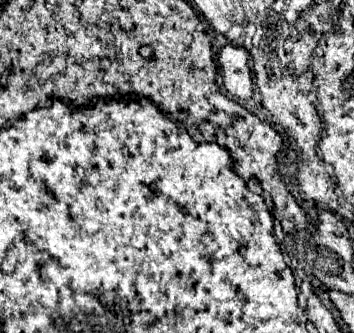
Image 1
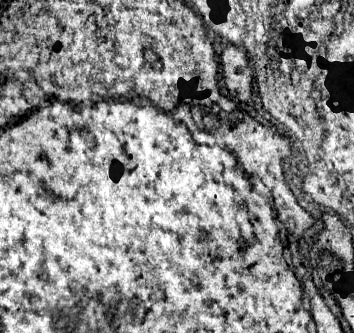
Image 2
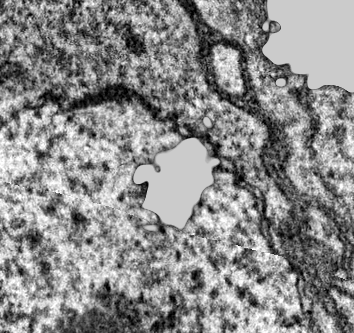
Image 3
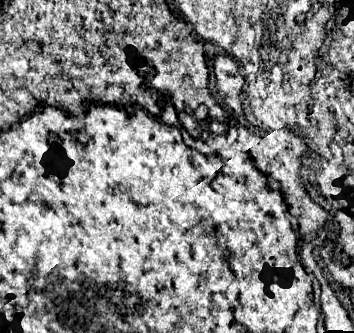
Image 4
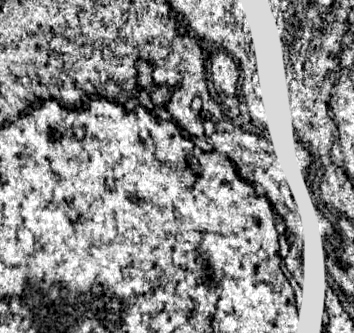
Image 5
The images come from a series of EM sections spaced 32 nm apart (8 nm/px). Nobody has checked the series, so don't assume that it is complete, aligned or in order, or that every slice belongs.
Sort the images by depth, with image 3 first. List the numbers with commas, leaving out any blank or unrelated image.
3, 1, 2, 4, 5

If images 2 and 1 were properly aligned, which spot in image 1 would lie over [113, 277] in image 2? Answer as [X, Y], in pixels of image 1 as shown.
[113, 277]

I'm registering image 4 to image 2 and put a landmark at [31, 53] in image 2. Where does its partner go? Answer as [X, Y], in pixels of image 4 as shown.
[22, 59]

